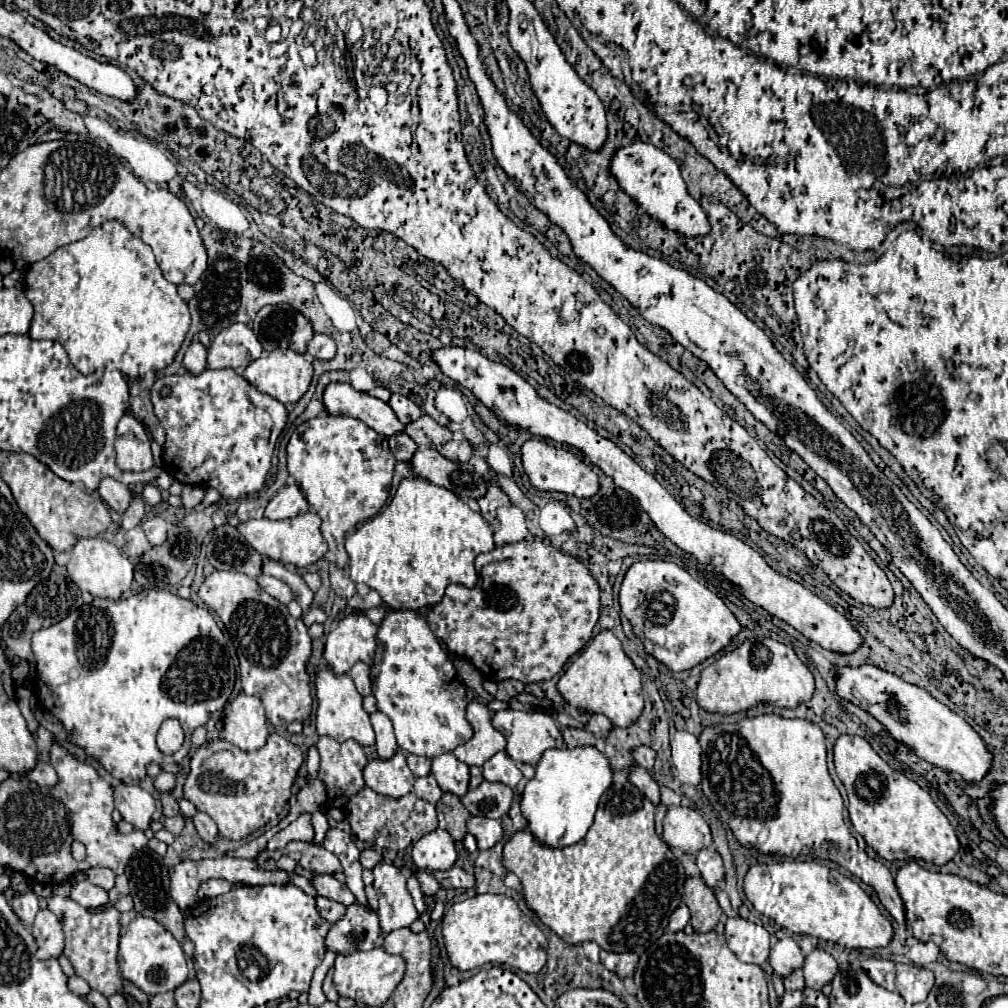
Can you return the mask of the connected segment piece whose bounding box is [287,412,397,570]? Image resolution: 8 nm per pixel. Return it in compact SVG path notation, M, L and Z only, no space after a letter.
M319 414L313 420L303 422L293 432L289 444L287 444L287 470L291 476L295 476L297 484L301 486L309 506L313 512L317 512L323 520L321 534L329 544L329 552L337 564L337 568L345 570L349 566L349 554L345 550L345 534L355 528L359 522L373 518L387 502L389 488L391 488L391 476L395 458L389 450L387 438L379 436L375 430L371 430L367 424L363 424L357 418L351 416L331 416L331 414Z

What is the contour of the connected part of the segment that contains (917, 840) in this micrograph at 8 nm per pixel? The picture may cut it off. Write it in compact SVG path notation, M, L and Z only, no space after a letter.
M849 734L837 738L835 770L847 790L849 818L855 830L881 858L889 862L901 858L921 858L941 866L957 854L957 834L945 814L941 814L937 804L931 800L929 792L901 772L895 772L879 758L865 738Z

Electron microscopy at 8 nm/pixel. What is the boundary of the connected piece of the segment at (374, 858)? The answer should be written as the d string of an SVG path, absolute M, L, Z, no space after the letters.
M373 848L361 852L361 864L363 864L363 868L373 868L375 864L379 864L379 860L381 860L381 856L379 856L379 852L373 850Z

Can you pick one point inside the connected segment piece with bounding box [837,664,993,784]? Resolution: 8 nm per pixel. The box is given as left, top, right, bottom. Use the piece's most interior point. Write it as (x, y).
(913, 717)

